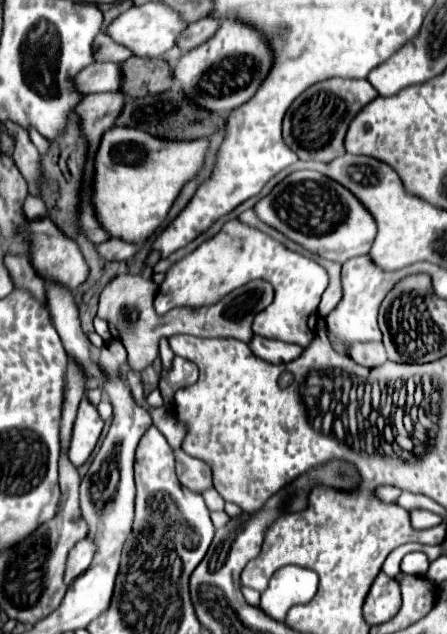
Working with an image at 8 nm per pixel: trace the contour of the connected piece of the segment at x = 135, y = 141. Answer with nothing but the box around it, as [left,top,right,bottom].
[92,128,208,244]

